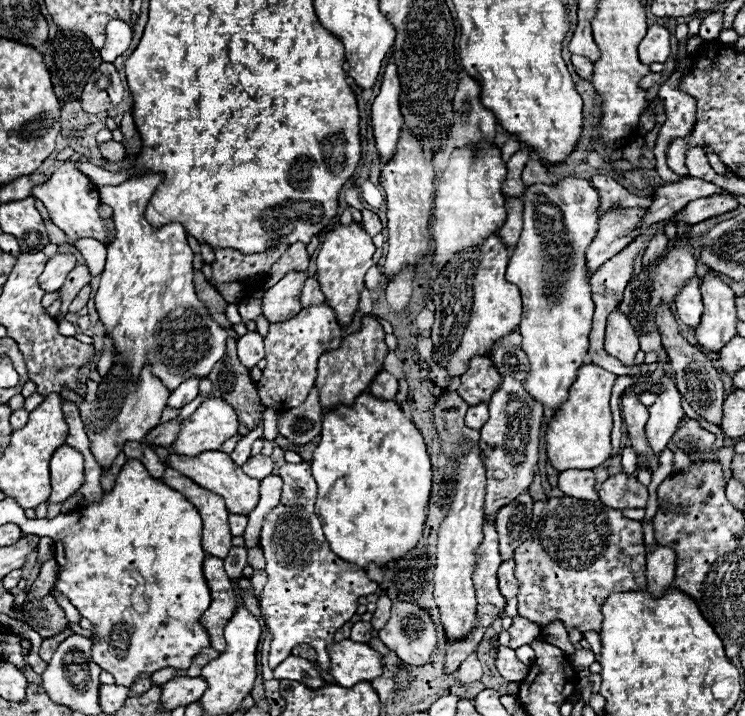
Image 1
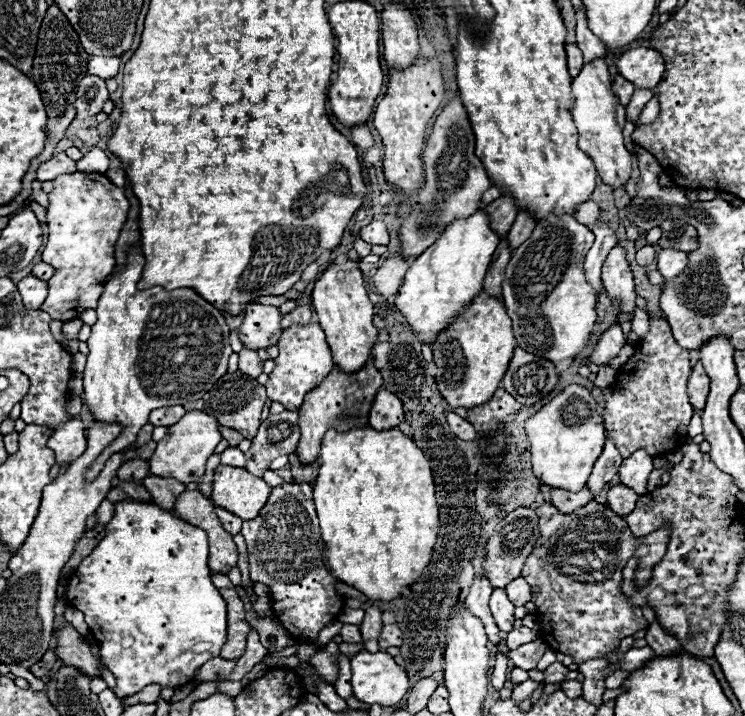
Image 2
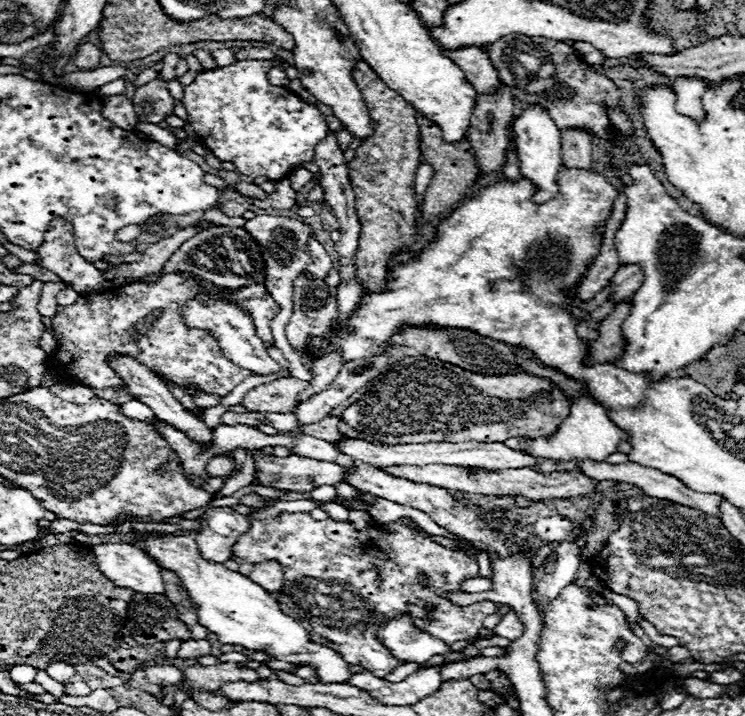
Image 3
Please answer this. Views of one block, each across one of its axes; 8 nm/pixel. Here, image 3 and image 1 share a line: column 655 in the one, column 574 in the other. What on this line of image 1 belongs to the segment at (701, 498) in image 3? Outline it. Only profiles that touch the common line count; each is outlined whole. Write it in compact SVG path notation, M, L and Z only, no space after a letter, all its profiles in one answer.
M564 470L560 474L558 488L572 498L599 502L599 496L594 490L594 472L592 470Z

